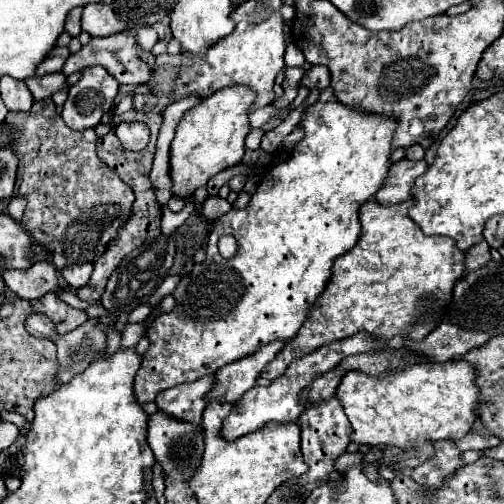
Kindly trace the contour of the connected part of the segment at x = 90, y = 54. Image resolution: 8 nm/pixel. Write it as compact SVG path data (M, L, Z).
M116 33L112 37L92 37L88 45L84 45L78 53L70 55L62 67L62 75L68 77L80 69L84 69L84 65L104 65L108 69L108 73L112 73L116 77L118 83L132 83L132 85L150 85L152 89L158 91L156 83L154 83L154 73L150 71L150 67L144 63L144 59L140 59L138 49L136 49L136 39L130 33Z

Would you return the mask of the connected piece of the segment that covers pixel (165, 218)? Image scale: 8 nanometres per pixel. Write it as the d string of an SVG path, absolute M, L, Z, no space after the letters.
M186 199L184 208L177 212L171 212L167 206L162 207L161 232L165 236L173 234L186 219L194 212L195 205L191 199Z

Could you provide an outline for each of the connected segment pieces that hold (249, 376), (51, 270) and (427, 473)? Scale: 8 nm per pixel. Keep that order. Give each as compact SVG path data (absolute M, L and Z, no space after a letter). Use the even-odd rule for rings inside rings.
M272 341L268 345L262 345L254 355L246 355L224 365L216 375L216 389L212 389L208 401L212 401L212 397L220 397L226 401L240 399L256 385L256 379L260 377L262 369L276 357L276 353L284 345L286 341Z
M38 261L30 269L6 269L2 273L6 287L20 299L40 299L44 293L58 291L56 267L48 261Z
M440 441L434 445L434 455L428 457L424 463L412 469L412 481L422 487L424 499L432 503L436 493L444 487L444 481L452 477L458 469L466 463L462 459L462 451L456 447L454 441Z

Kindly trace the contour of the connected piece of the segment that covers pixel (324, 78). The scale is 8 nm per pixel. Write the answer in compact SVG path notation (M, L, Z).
M312 65L302 77L300 85L306 85L310 89L326 89L330 85L330 71L324 65Z

